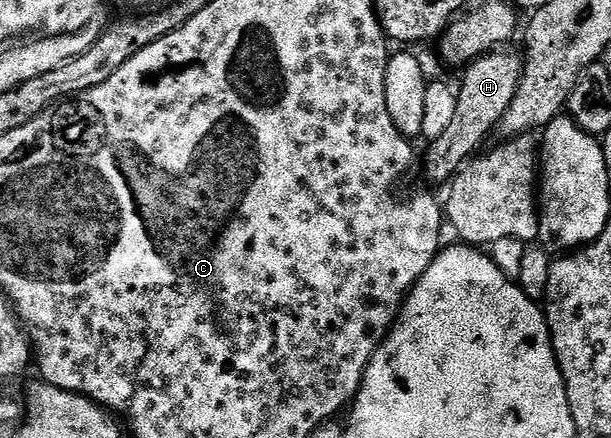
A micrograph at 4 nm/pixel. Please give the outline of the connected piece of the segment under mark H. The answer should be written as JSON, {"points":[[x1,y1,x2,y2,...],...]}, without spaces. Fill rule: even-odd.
{"points":[[495,50,486,52,478,56,469,64,465,65,466,74,462,78,462,89,457,89,456,95,456,115,452,117,452,122,445,128,444,134,440,138,429,141,430,149,426,152,426,176,434,184,449,185,454,177,466,167,468,161,479,151,478,147,486,140,486,135,490,131,497,129,501,125,504,114,509,110,512,98,516,98,516,90,522,81,522,61,523,57,510,50]]}

